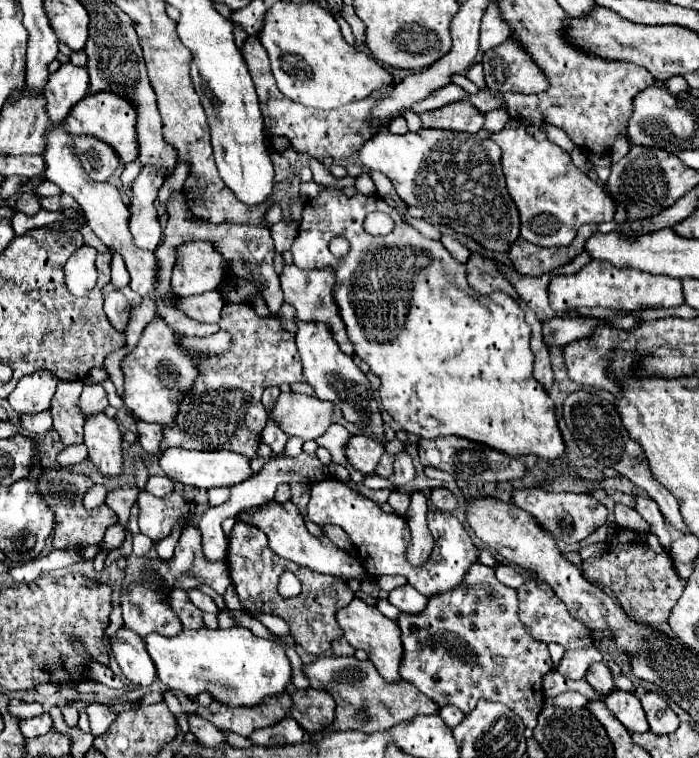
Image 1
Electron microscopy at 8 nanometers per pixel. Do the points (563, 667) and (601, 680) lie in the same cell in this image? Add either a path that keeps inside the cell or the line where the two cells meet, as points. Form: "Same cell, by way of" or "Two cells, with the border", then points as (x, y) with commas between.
Two cells, with the border (584, 678), (586, 672), (589, 670), (589, 667), (593, 663), (604, 661)

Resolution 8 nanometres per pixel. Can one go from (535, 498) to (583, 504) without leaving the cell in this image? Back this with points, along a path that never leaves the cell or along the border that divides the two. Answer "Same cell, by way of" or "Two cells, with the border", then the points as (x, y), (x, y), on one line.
Same cell, by way of (535, 494), (557, 499)

